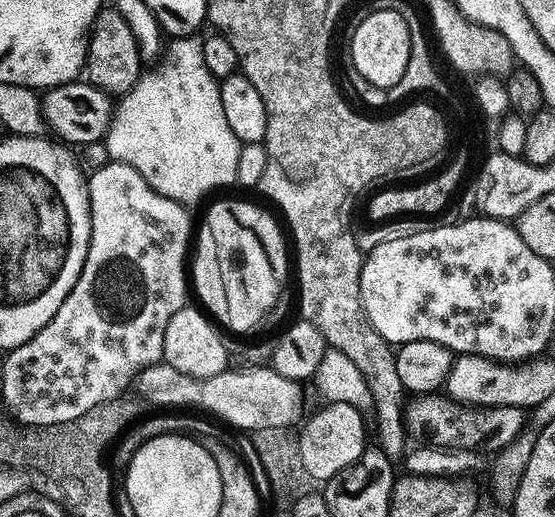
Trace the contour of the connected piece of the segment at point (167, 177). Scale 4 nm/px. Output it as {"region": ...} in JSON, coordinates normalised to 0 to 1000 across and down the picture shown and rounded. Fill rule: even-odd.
{"region":[[[310,75],[297,114],[279,130],[286,128],[274,139],[259,137],[250,157],[216,191],[222,195],[216,201],[213,195],[189,280],[202,311],[240,321],[240,329],[247,329],[247,337],[254,337],[254,344],[261,344],[261,352],[283,368],[283,375],[315,387],[321,395],[346,398],[371,371],[402,364],[407,356],[423,356],[427,298],[434,280],[427,259],[413,251],[405,211],[398,207],[396,157],[377,143],[377,128],[369,128],[366,110],[366,87],[357,75]]]}

